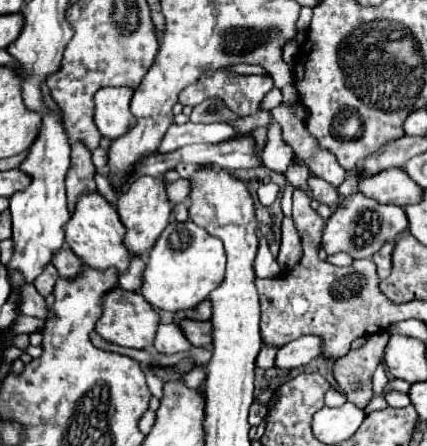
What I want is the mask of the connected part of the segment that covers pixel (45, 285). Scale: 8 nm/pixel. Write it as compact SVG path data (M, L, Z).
M49 264L47 270L43 270L43 274L35 280L35 288L37 288L37 292L39 292L41 296L51 294L51 292L53 292L53 286L55 286L55 282L57 282L57 278L59 278L57 268L55 268L53 264Z

